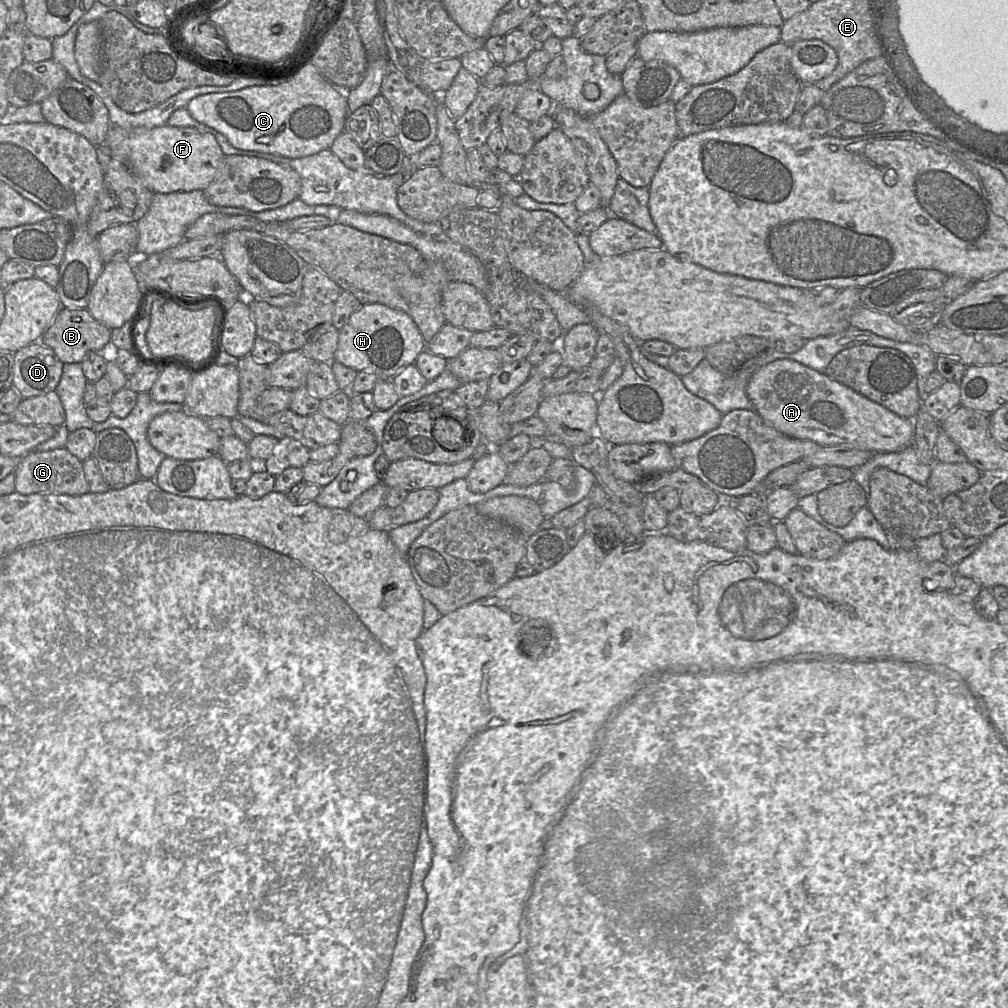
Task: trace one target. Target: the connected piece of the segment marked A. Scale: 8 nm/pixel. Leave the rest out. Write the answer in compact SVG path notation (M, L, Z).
M780 359L758 368L746 394L754 410L778 432L821 446L852 446L871 453L900 452L914 441L914 419L902 418L831 378L794 360Z

